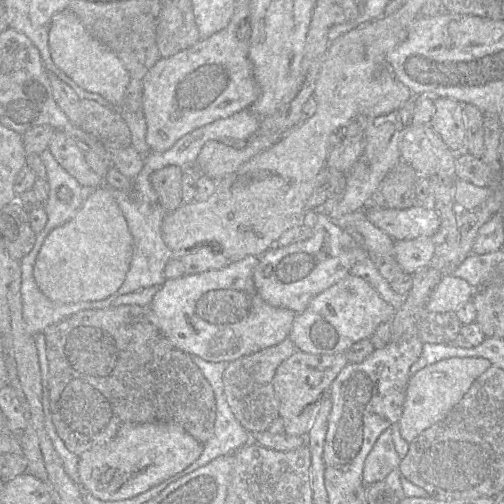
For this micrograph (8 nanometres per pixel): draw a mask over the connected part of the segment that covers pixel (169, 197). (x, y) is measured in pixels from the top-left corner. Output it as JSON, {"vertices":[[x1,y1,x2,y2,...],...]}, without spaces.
{"vertices":[[170,165,152,173,151,185,158,195,161,206,167,213,178,209,182,204,183,169]]}

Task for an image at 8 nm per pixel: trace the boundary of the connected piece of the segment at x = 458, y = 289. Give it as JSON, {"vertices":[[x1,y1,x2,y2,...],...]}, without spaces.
{"vertices":[[444,276,432,291,427,305,429,315,435,313,455,313,463,304,472,300,474,289,466,280]]}

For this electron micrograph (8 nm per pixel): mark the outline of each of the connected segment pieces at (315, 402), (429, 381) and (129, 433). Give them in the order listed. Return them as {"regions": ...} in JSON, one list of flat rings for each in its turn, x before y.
{"regions":[[[297,351,279,365,273,387,279,400,279,417,283,420,285,434,306,437,322,398,328,396,331,384,347,364,344,353,312,355]],[[450,358,428,365,410,377,401,418,401,437,411,443,420,433,443,420,473,382,491,367,485,358]],[[159,422,126,424,108,444,79,456,80,487,104,502,134,498,186,469,202,451,203,444,179,425]]]}

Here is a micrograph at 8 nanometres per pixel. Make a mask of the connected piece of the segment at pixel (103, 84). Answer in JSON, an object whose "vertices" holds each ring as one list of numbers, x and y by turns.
{"vertices":[[69,8,57,13,49,28,49,50,54,64,82,89,101,95,115,107,121,107,130,76,116,54,105,44,94,38,80,19]]}

